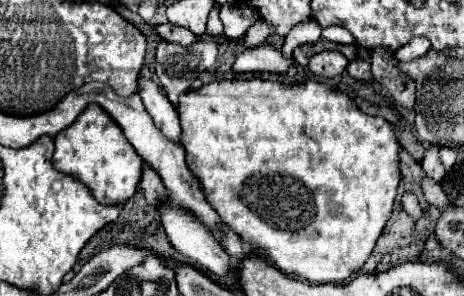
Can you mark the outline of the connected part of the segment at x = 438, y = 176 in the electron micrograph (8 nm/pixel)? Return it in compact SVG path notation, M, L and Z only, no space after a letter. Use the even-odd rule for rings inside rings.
M430 149L426 153L426 157L422 159L422 169L424 169L426 177L430 177L436 183L442 183L442 179L444 179L444 167L442 167L442 163L438 159L438 151L436 149Z

